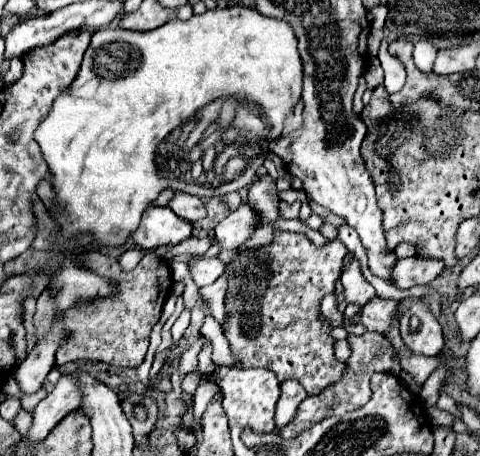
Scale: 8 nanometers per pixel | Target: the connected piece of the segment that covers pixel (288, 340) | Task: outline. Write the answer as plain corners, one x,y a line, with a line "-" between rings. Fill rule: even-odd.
275,231
275,239
269,245
243,249
235,259
229,261
227,275
227,321
223,323
223,333
229,341
231,353
237,359
237,369
271,369
279,381
297,379
309,395
317,395
327,385
335,383
343,375
343,363
333,355
333,325
321,319
321,299
335,291
335,283
341,275
343,257
347,249
339,241
329,241
325,247
313,247
303,235
293,235
287,231

